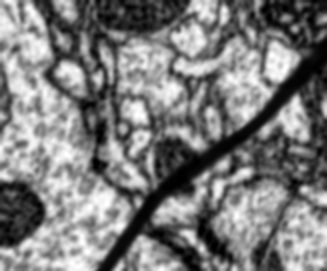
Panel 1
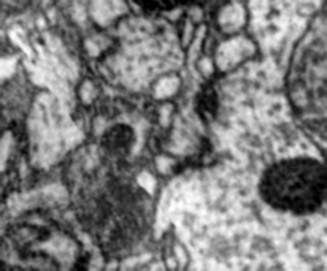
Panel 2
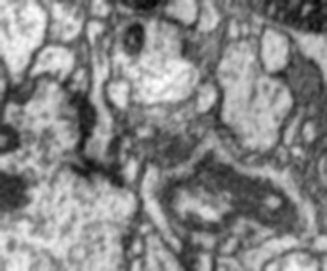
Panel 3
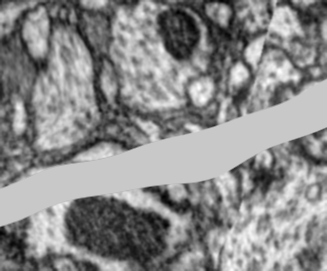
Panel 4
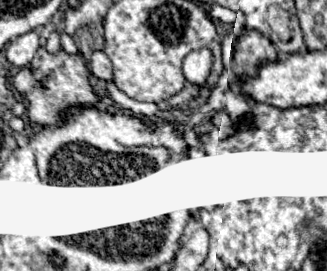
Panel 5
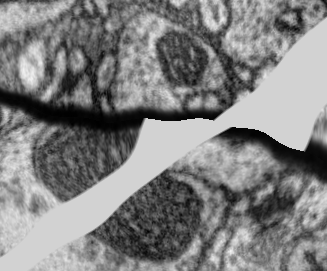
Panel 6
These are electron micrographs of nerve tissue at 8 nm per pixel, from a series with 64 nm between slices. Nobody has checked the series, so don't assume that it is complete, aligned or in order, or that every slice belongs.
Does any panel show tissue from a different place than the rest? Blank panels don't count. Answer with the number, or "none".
none

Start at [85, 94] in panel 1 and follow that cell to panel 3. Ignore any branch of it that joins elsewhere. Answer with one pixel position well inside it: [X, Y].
[58, 61]

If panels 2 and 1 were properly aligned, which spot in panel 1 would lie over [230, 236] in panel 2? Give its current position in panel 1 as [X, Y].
[60, 259]

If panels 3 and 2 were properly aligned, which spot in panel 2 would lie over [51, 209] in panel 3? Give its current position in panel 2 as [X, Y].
[251, 199]

